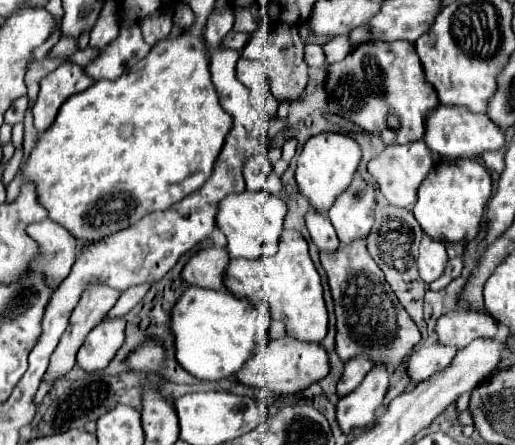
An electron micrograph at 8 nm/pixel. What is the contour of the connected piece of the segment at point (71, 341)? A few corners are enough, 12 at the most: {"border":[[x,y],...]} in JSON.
{"border":[[91,283],[51,355],[45,379],[63,377],[87,333],[121,291]]}

